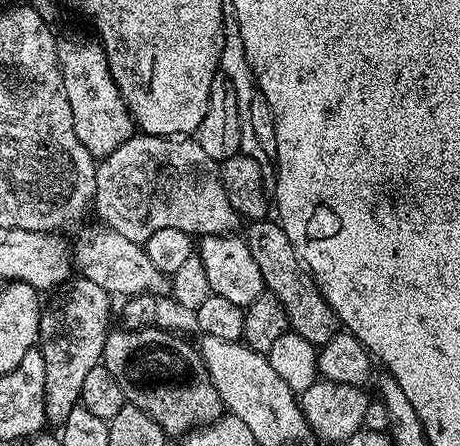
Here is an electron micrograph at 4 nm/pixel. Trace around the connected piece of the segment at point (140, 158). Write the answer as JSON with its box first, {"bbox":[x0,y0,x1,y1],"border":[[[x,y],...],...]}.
{"bbox":[92,133,240,244],"border":[[[139,133],[105,155],[96,166],[92,210],[98,213],[99,223],[139,244],[145,244],[148,236],[152,236],[152,232],[160,232],[160,228],[180,228],[180,232],[191,236],[205,236],[234,234],[240,223],[240,215],[232,208],[228,194],[224,192],[224,184],[218,178],[218,166],[214,159],[190,136],[165,138]]]}

